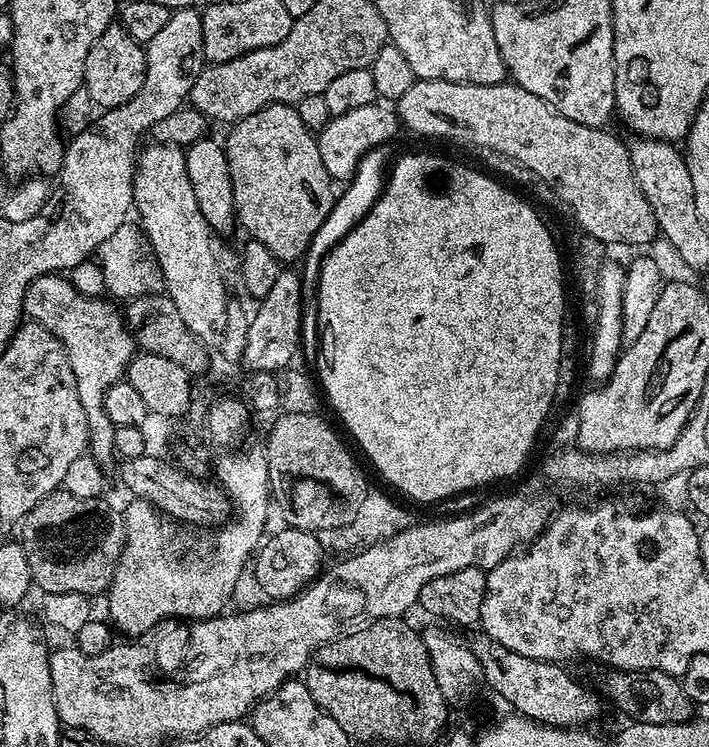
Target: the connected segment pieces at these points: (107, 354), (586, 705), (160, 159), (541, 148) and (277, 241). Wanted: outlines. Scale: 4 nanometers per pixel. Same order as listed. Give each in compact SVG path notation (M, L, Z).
M64 274L39 276L26 290L26 298L24 299L24 316L31 318L37 324L41 324L46 330L50 330L50 334L54 334L54 338L58 338L64 344L70 362L70 370L74 370L74 378L78 386L78 398L82 402L82 410L86 410L88 448L91 456L106 470L113 467L112 460L117 459L117 454L114 446L116 425L110 422L110 418L106 414L104 399L112 386L117 384L119 380L125 379L132 357L138 352L133 333L130 331L121 309L119 307L116 309L111 303L115 304L108 298L82 294L73 286L71 279Z
M477 635L476 641L471 641L472 653L478 658L478 662L484 671L484 683L489 689L493 688L502 699L508 704L513 704L515 711L521 716L526 716L530 720L535 720L537 724L547 724L549 728L562 728L565 730L576 730L581 726L588 726L591 720L596 720L604 712L606 707L599 691L587 688L584 684L579 684L570 673L567 667L551 660L539 660L538 658L526 658L526 654L514 654L514 650L506 650L498 642L494 642L489 636Z
M152 142L149 145L145 152L139 153L136 177L132 180L134 212L140 215L138 224L142 235L160 268L163 291L178 306L178 315L190 326L190 332L212 346L215 340L217 343L221 339L230 303L216 261L216 248L212 245L214 233L206 218L202 218L202 210L198 210L185 149L174 144Z
M416 79L410 86L410 90L406 90L406 94L402 94L402 98L395 101L394 111L399 116L400 123L405 129L409 128L410 131L417 132L420 136L433 136L436 140L457 140L460 144L468 143L473 144L476 148L489 148L490 151L497 152L500 156L509 156L510 159L517 160L526 171L533 172L542 183L549 184L560 195L561 202L572 211L573 218L580 223L581 229L579 231L583 235L593 236L605 246L611 246L611 244L648 244L652 239L657 239L660 227L654 218L654 210L650 210L650 202L646 202L646 198L634 178L634 170L630 162L630 154L628 153L628 144L625 141L620 141L616 136L611 136L608 130L604 128L582 126L578 122L566 118L560 112L555 112L546 102L542 102L542 98L538 98L534 94L522 90L514 82L478 86L477 84L455 84L454 82L446 82L445 80Z
M271 104L246 118L237 120L227 129L228 140L223 141L224 153L230 162L230 182L234 182L234 206L239 227L245 228L251 239L262 242L270 254L281 262L300 260L312 239L328 223L334 205L334 181L322 166L322 154L318 154L316 136L298 118L298 110L290 104Z

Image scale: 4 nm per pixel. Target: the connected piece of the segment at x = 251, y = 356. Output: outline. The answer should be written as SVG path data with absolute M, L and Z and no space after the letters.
M288 270L280 271L270 294L266 294L266 298L259 301L257 308L260 309L253 316L251 313L248 320L248 332L244 335L242 360L252 367L250 369L253 373L283 373L289 367L287 364L295 358L296 347L300 344L299 274L288 272Z

